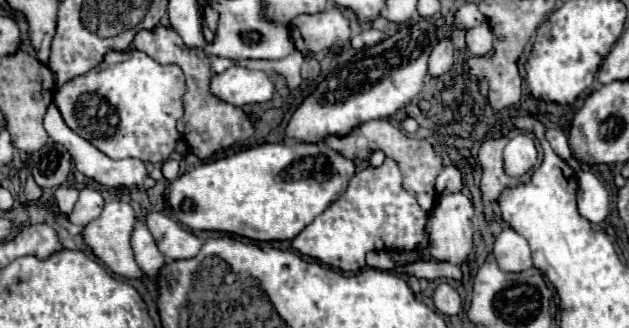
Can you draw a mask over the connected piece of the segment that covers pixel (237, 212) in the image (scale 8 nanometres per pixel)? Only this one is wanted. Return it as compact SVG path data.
M266 143L186 171L168 185L174 219L192 231L224 231L254 241L294 239L348 187L354 163L324 143Z

